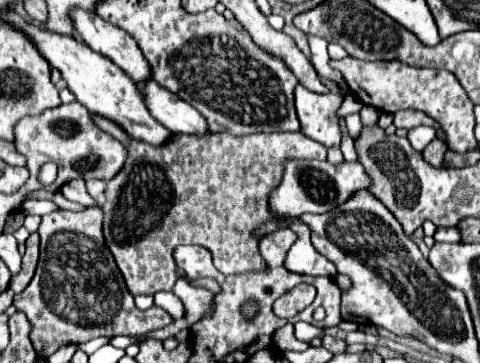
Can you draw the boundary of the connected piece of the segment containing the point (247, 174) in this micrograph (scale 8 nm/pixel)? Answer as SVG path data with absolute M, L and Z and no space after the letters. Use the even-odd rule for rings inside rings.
M95 115L91 119L127 149L127 161L119 175L111 181L89 179L87 189L105 213L103 233L107 247L133 295L153 295L173 289L179 279L173 259L177 245L201 245L209 249L215 267L225 275L263 269L263 259L257 249L259 241L251 231L273 217L267 195L283 175L283 161L327 157L327 149L303 133L283 131L243 137L231 133L207 133L207 137L171 133L175 141L155 149L145 141L131 141L115 121L111 123ZM137 205L143 205L143 209L137 211ZM131 209L135 209L135 215L141 215L137 219L131 217Z

